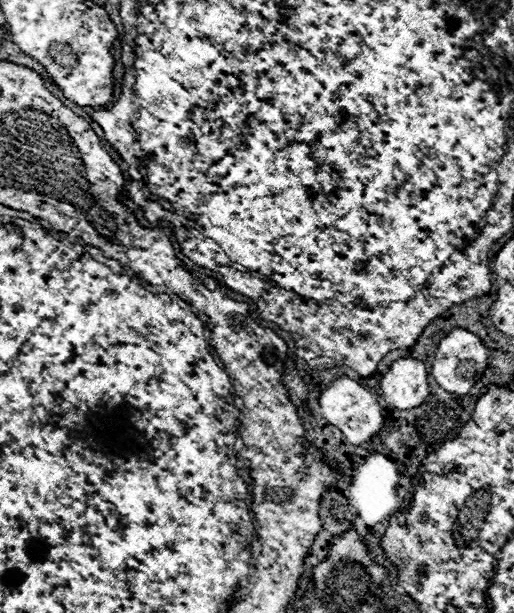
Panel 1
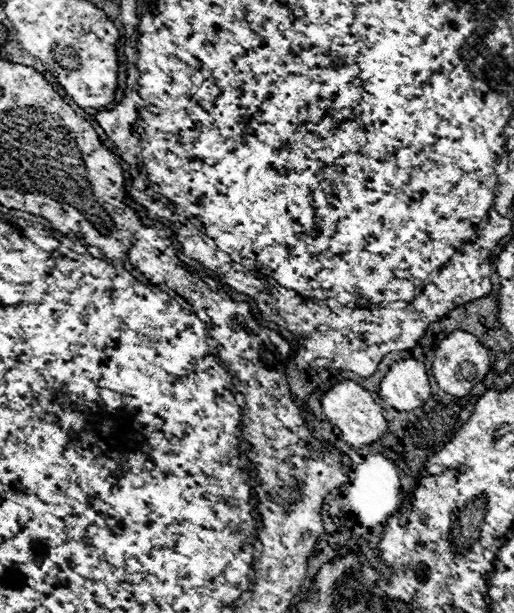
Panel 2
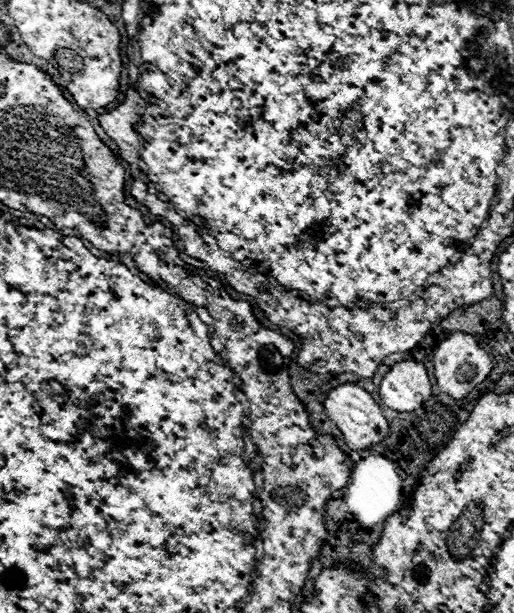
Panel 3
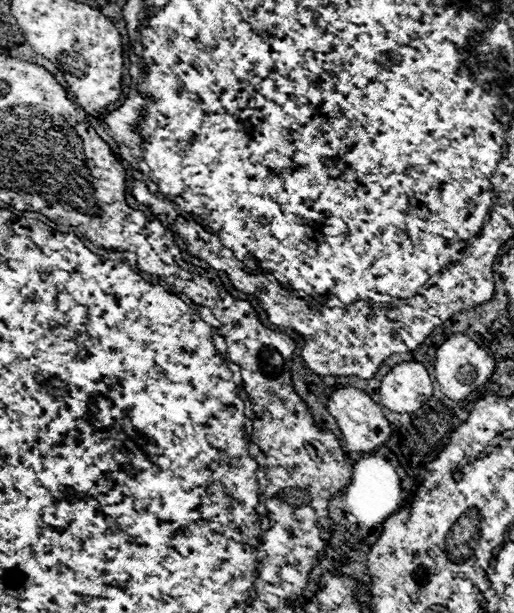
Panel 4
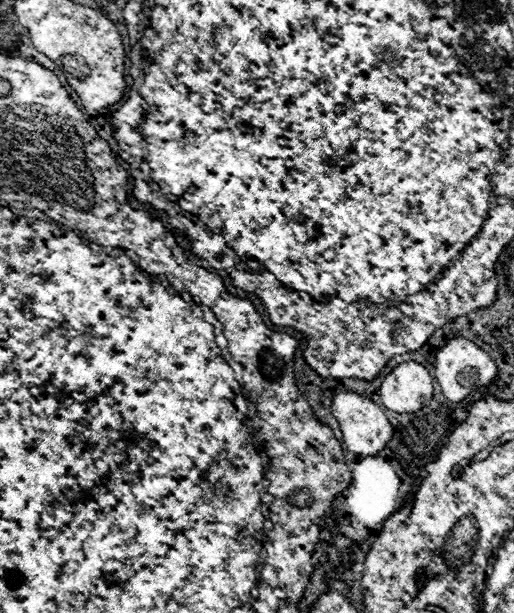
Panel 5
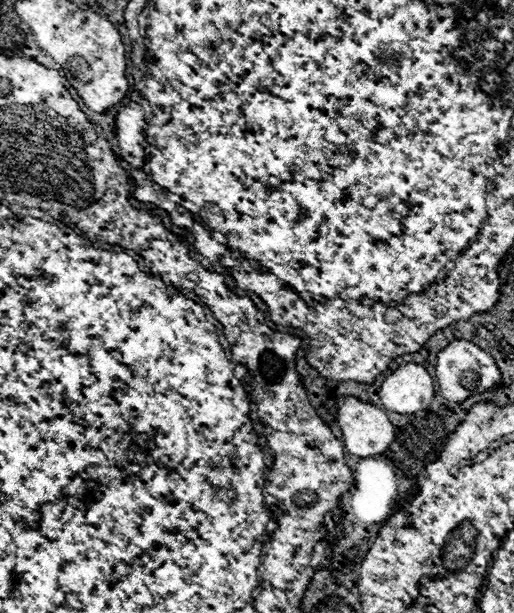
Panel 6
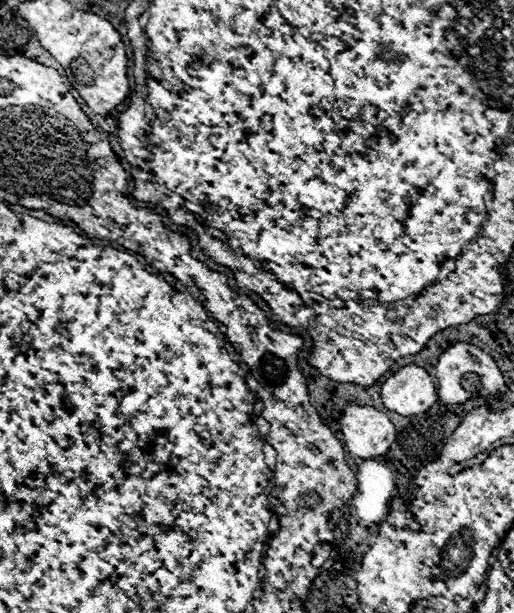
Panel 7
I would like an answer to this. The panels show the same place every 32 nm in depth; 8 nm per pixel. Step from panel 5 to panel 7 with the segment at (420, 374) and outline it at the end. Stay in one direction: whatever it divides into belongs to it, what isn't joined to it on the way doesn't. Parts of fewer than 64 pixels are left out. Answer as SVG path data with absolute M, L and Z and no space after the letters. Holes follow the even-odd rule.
M408 364L394 372L380 390L384 406L400 416L416 416L436 402L436 388L428 372Z

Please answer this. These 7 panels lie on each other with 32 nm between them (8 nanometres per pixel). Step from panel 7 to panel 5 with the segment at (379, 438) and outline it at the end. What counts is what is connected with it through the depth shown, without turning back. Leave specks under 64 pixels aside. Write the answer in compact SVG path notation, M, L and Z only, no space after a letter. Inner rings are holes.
M338 392L332 398L332 416L338 420L340 430L344 434L344 446L348 452L360 454L360 456L374 456L378 454L392 438L394 428L388 422L386 414L378 404L374 404L370 398L364 398L356 392Z

